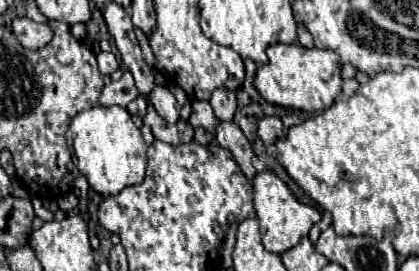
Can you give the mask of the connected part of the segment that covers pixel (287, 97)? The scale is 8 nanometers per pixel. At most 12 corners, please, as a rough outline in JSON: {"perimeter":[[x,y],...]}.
{"perimeter":[[277,43],[255,87],[273,105],[323,111],[341,95],[329,49]]}

